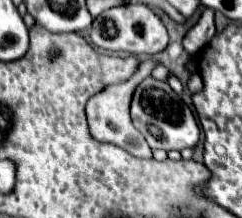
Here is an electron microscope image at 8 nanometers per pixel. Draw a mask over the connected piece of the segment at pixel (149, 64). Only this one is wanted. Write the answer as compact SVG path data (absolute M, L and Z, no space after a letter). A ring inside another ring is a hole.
M155 60L141 62L137 71L129 81L125 81L125 83L121 83L121 85L113 85L113 87L109 87L109 89L105 89L105 91L101 91L101 93L97 93L97 95L93 95L93 97L89 99L89 103L87 103L87 123L89 123L91 137L93 137L95 141L115 143L115 145L131 151L133 155L139 155L139 157L145 157L145 159L151 159L151 157L153 157L147 141L143 139L143 135L137 133L137 129L135 129L132 123L129 110L131 99L133 99L133 93L135 93L137 85L139 85L143 79L150 76L151 71L153 71L158 64Z

